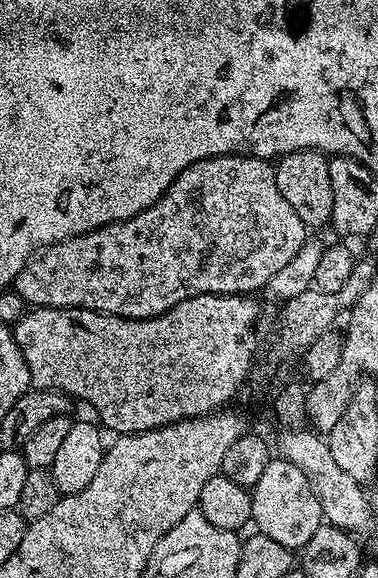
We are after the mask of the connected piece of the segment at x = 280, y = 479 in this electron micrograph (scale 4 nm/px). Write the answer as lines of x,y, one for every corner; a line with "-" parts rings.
280,459
269,460
263,475
259,475
259,483
251,486
251,492
252,524
256,532
267,535
267,539
275,539
275,543
283,543
283,547
299,551
323,524
319,499
315,499
315,491
311,491
307,475
303,475
303,471
295,467
295,463
287,463

